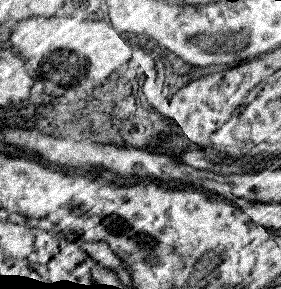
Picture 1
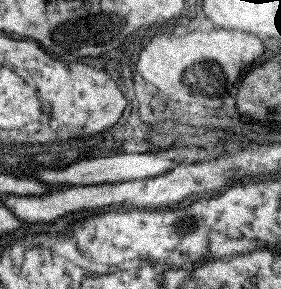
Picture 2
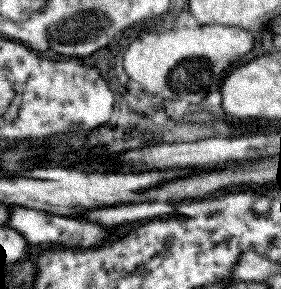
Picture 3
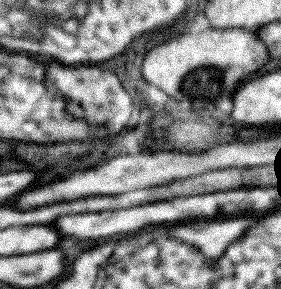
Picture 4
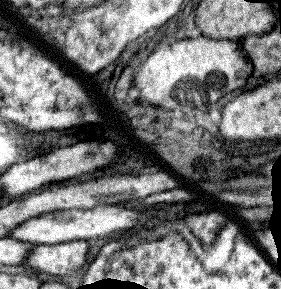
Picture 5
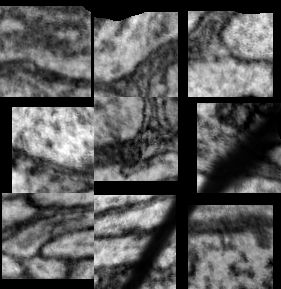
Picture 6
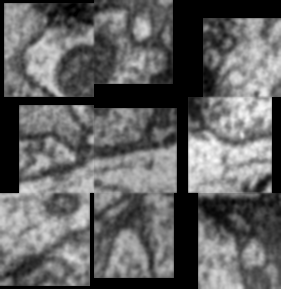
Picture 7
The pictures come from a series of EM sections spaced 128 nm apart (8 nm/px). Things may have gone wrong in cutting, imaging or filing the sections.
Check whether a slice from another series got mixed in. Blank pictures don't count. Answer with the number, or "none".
7

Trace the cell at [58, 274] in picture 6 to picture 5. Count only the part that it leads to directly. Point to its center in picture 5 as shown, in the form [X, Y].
[4, 251]

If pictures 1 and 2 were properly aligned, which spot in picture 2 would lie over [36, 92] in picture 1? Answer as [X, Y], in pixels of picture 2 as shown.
[232, 104]

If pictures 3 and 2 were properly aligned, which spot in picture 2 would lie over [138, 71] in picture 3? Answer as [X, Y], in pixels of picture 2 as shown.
[152, 75]

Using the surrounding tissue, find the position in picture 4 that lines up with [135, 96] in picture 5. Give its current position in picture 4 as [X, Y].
[148, 83]

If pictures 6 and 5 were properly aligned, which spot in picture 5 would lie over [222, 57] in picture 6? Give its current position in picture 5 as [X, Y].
[196, 35]

